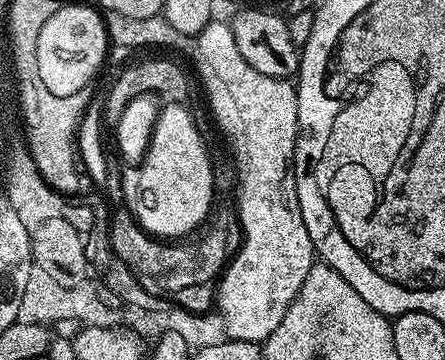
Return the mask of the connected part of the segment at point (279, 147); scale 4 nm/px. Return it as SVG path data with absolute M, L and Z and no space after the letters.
M211 19L204 31L200 31L197 37L193 38L192 49L194 45L194 65L198 68L198 77L202 80L202 85L206 88L206 93L210 96L210 109L214 112L214 117L218 120L218 125L222 128L221 136L228 142L228 148L232 154L232 160L236 170L236 217L242 220L242 246L233 254L232 260L227 264L216 290L216 309L217 312L224 315L226 320L226 329L229 336L236 341L256 341L264 343L280 327L280 319L288 311L288 307L296 299L300 287L304 285L304 279L308 277L308 271L316 264L316 254L314 244L308 235L308 227L304 227L304 215L300 211L300 203L296 195L296 183L294 182L294 171L292 162L294 160L294 148L298 138L298 90L289 80L280 77L269 77L260 75L244 55L236 47L236 39L232 35L232 27L225 20Z

